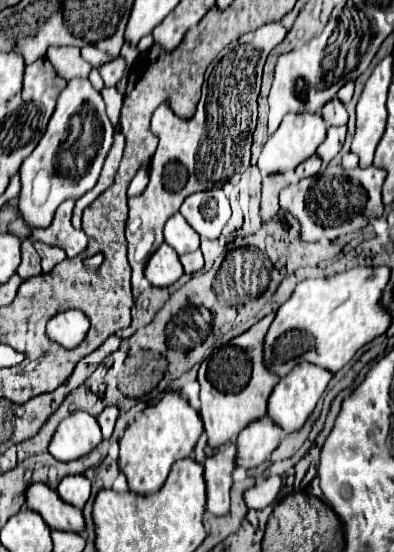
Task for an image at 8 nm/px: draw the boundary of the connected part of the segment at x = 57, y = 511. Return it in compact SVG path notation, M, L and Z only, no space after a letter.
M32 483L26 489L24 497L26 497L26 505L32 511L40 513L50 529L82 533L84 529L82 511L64 503L60 495L54 489L50 489L46 483Z

